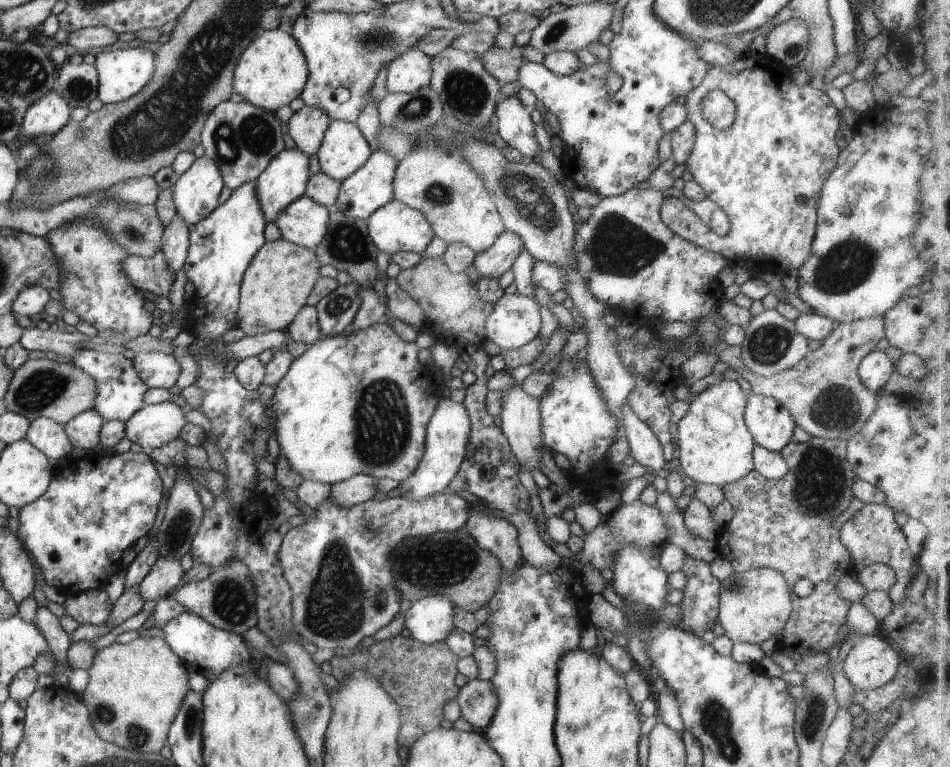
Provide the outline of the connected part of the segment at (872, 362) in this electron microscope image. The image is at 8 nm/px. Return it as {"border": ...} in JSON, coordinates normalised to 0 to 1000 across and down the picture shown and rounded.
{"border":[[[917,458],[903,477],[903,490],[907,502],[916,510],[927,514],[941,485],[937,467],[932,459]]]}

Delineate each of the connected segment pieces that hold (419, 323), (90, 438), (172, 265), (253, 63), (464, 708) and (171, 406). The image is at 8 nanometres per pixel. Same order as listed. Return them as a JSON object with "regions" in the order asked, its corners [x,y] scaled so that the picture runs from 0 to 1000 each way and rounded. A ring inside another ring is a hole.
{"regions":[[[[408,362],[406,387],[408,403],[416,415],[423,417],[426,422],[433,422],[438,430],[445,428],[446,409],[444,409],[442,396],[421,377],[417,364]]],[[[99,533],[88,535],[74,545],[67,554],[67,563],[78,584],[98,587],[105,576],[105,558],[111,548]]],[[[185,279],[183,287],[175,295],[172,305],[173,339],[181,360],[193,351],[199,326],[199,295]]],[[[300,35],[280,39],[257,65],[245,95],[244,116],[257,126],[257,132],[280,145],[291,147],[316,126],[324,106],[322,76]]],[[[505,885],[494,887],[484,896],[479,911],[484,919],[485,934],[502,953],[508,953],[516,944],[525,917],[518,888]]],[[[181,523],[154,528],[132,551],[131,571],[139,579],[147,579],[151,589],[158,593],[162,584],[188,571],[192,557],[197,551],[193,544],[196,542],[195,533]]]]}

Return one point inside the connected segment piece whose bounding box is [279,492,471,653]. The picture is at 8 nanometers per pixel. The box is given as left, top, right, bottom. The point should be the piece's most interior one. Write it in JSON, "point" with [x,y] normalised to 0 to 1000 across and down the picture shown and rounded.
{"point":[356,737]}

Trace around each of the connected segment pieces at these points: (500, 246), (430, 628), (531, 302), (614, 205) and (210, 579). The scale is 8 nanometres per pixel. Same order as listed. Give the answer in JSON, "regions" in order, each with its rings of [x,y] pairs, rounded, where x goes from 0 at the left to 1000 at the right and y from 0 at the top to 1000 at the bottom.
{"regions":[[[[532,299],[514,326],[501,332],[497,346],[505,362],[525,364],[537,352],[552,323],[552,316],[545,305]]],[[[472,777],[446,778],[425,799],[426,819],[434,827],[433,832],[442,838],[468,837],[478,820],[476,808],[481,795]]],[[[539,375],[534,378],[522,394],[522,399],[514,412],[511,426],[512,442],[522,447],[526,455],[544,455],[563,442],[569,426],[568,399],[564,390],[549,386]]],[[[666,244],[660,250],[644,257],[634,257],[634,261],[623,272],[621,284],[615,287],[613,295],[607,297],[604,305],[604,326],[608,336],[606,352],[617,362],[619,381],[629,389],[640,400],[656,405],[652,411],[654,416],[661,416],[673,428],[681,428],[688,432],[692,425],[703,420],[726,421],[739,412],[745,412],[761,391],[762,374],[757,370],[756,357],[766,346],[765,338],[760,331],[745,329],[714,305],[709,305],[695,282],[695,270],[700,258],[713,257],[728,276],[731,276],[746,299],[753,300],[756,305],[764,305],[768,300],[767,286],[763,275],[745,258],[732,263],[722,254],[706,244],[697,248],[672,248]]],[[[242,730],[240,735],[224,743],[222,748],[208,756],[198,759],[182,769],[178,778],[189,785],[196,797],[202,798],[226,819],[255,828],[260,821],[269,817],[269,774],[263,759],[263,743],[253,730]]]]}

